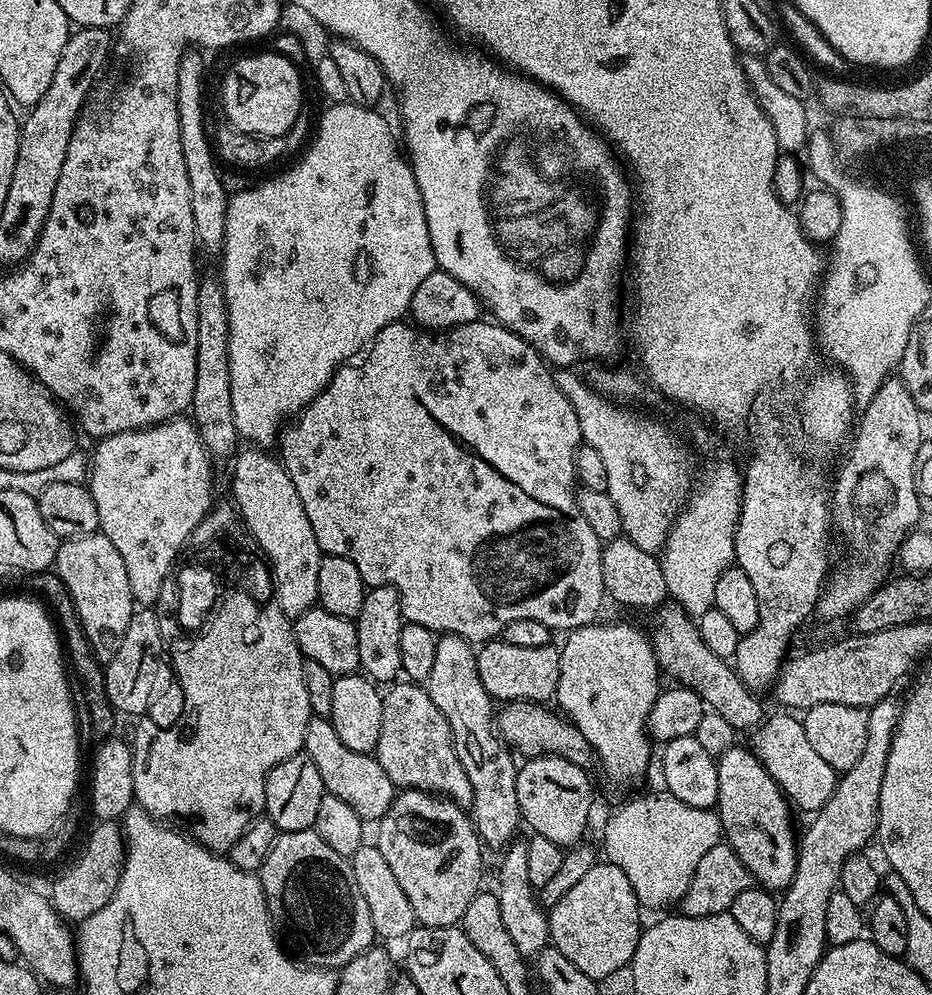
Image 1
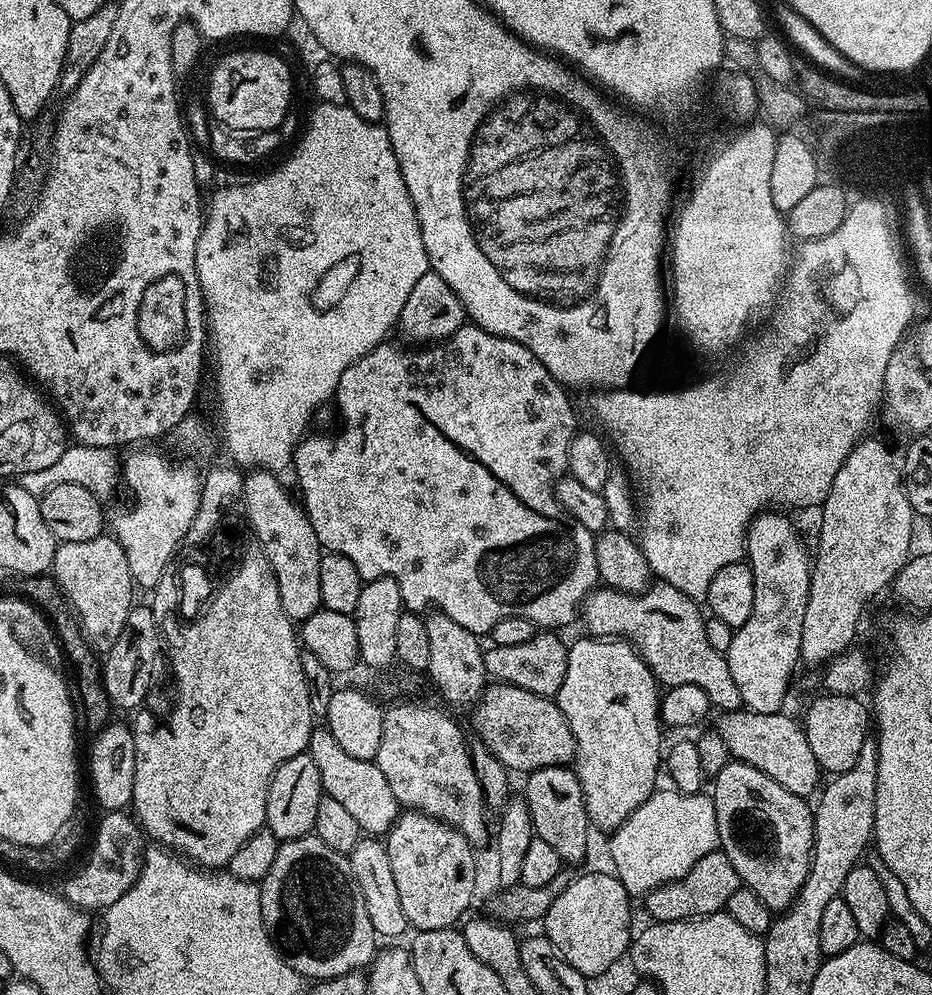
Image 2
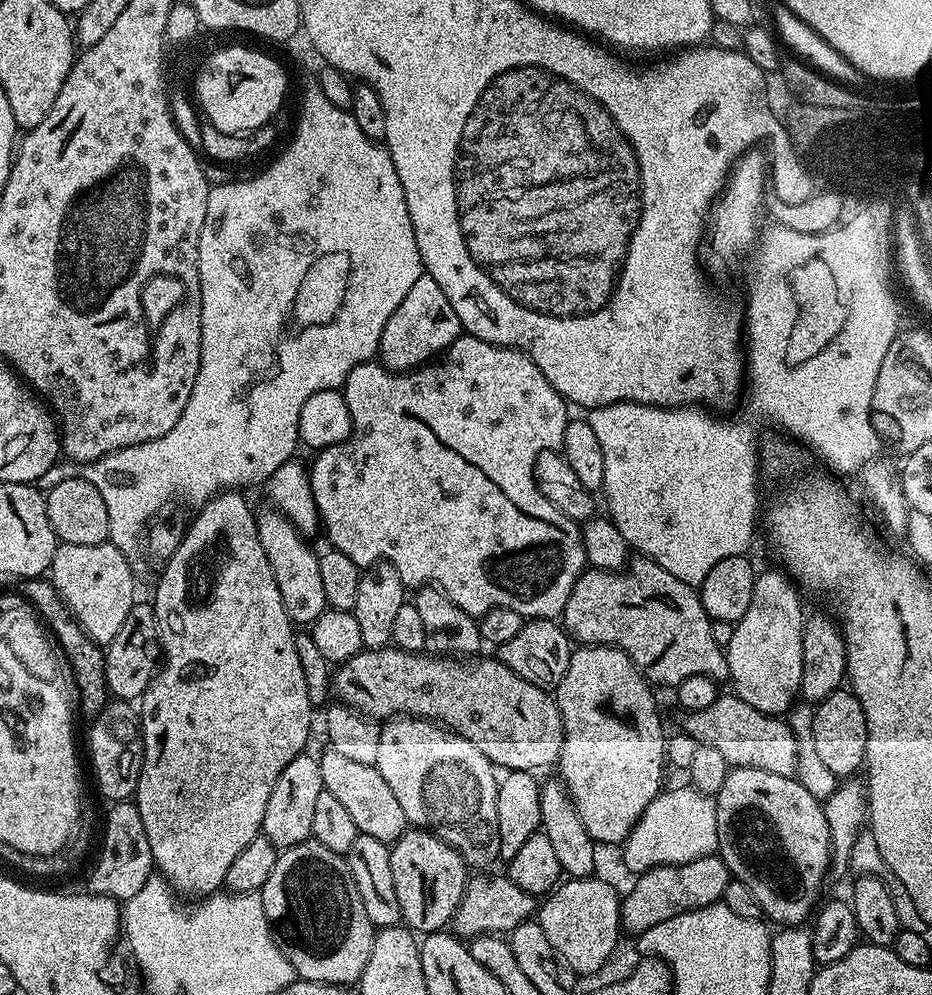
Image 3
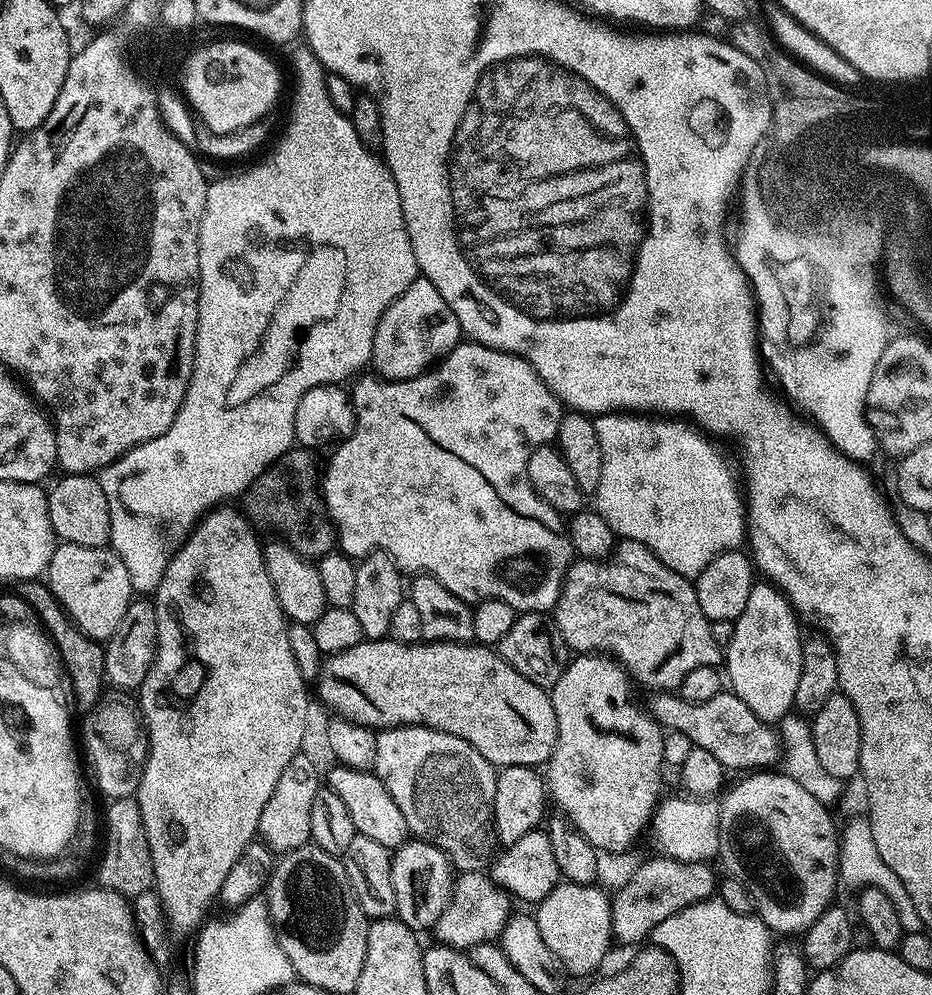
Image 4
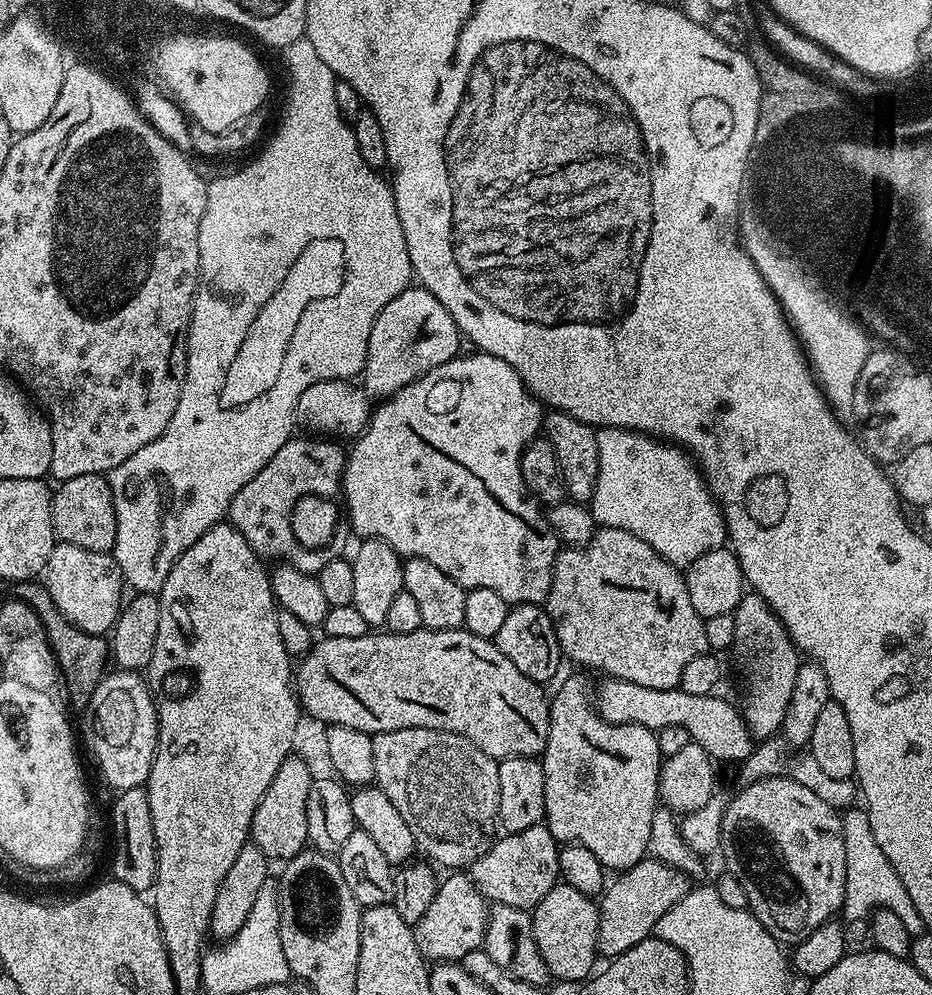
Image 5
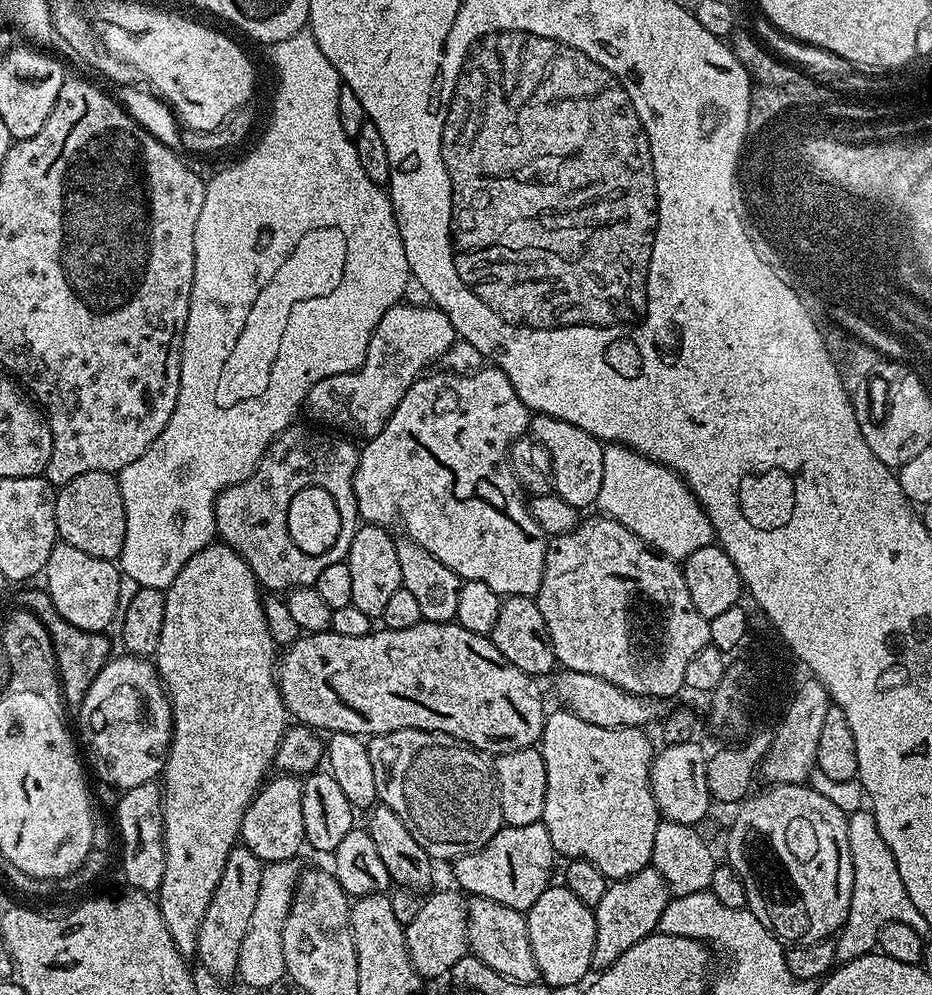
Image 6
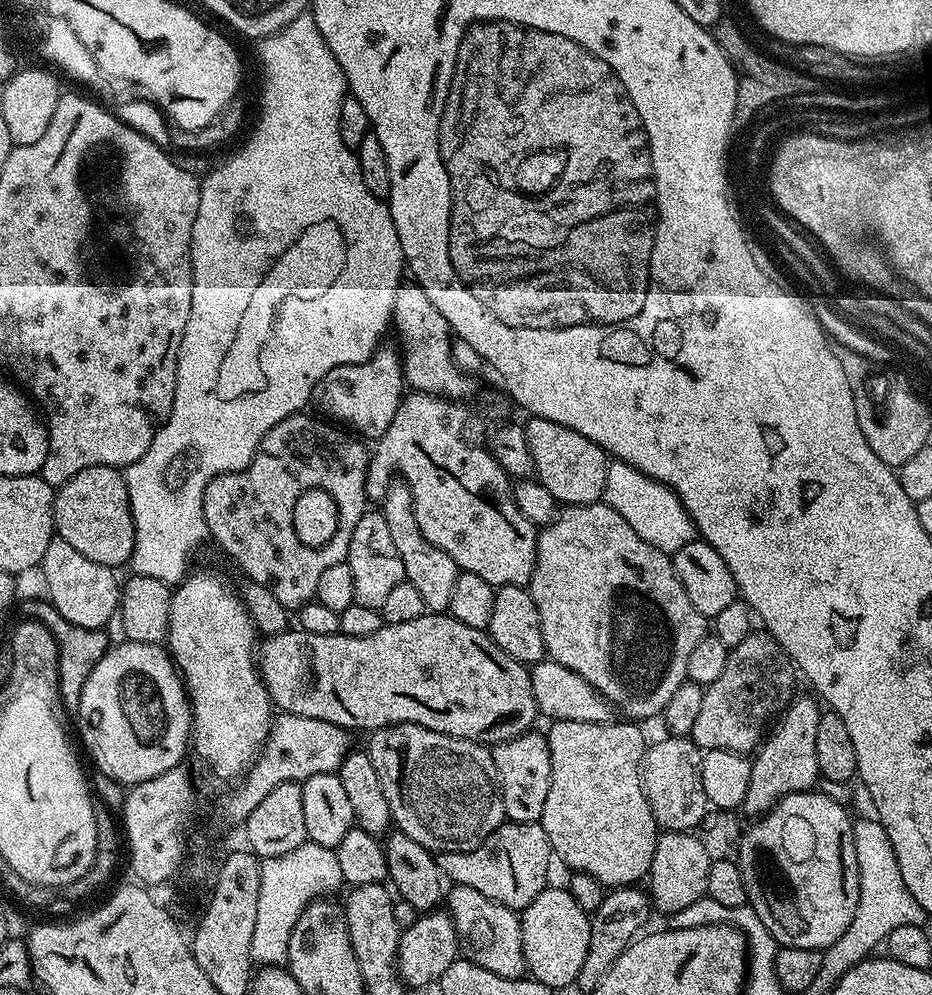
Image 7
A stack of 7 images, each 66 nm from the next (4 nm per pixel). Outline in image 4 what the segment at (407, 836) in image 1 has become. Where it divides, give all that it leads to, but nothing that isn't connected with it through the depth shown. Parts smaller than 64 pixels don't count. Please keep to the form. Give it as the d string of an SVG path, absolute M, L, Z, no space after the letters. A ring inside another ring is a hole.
M409 839L408 843L391 853L392 869L390 882L394 882L395 915L413 932L423 933L423 928L431 929L440 911L448 905L452 894L454 869L448 863L448 855L425 840Z

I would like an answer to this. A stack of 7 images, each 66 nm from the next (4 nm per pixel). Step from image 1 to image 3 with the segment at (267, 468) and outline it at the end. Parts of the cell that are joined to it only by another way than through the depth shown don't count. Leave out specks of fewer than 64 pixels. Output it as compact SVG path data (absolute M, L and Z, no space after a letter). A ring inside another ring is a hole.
M261 511L257 515L256 525L262 550L266 550L270 570L274 570L274 582L278 582L278 594L282 594L282 606L286 606L286 614L293 625L312 625L328 607L326 589L322 587L322 574L318 570L320 556L308 549L309 541L280 512Z

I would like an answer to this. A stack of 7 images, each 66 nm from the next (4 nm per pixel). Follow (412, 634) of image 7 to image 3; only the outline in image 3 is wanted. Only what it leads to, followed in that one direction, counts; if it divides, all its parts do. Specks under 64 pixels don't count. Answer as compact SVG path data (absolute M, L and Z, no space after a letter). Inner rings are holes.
M395 646L369 648L335 669L330 688L339 703L355 708L373 722L387 722L393 718L431 720L466 738L466 742L474 742L497 769L535 773L536 768L548 768L551 764L553 767L562 754L564 741L564 723L553 693L526 682L499 658L480 659L453 662L442 656L404 652Z

